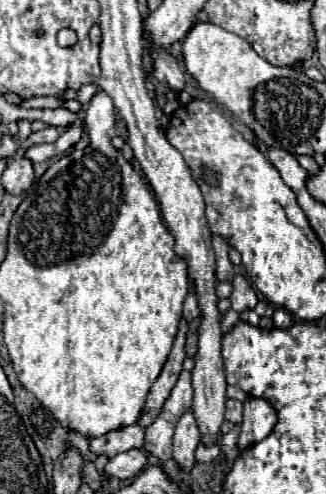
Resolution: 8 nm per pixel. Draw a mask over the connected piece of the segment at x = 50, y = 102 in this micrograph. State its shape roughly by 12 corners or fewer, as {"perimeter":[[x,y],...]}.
{"perimeter":[[33,97],[19,103],[19,107],[55,109],[63,101],[57,97]]}

